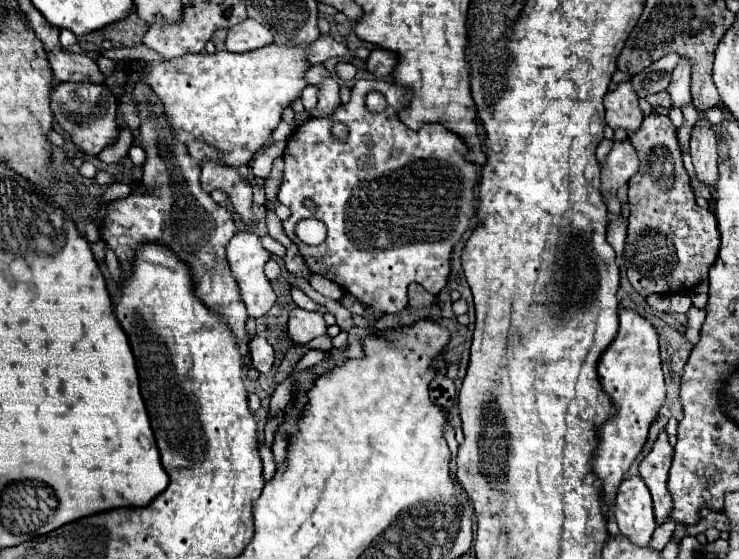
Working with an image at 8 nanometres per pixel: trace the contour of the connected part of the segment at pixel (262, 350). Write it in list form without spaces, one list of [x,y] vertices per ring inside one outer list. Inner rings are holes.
[[[255,336],[255,338],[249,342],[249,354],[251,354],[253,366],[255,366],[261,374],[267,374],[267,372],[271,370],[273,360],[275,360],[275,352],[273,352],[273,346],[271,346],[265,338]]]

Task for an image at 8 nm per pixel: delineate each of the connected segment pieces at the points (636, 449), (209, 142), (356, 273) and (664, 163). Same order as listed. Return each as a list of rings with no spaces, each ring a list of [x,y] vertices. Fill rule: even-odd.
[[[619,310],[619,334],[599,360],[599,380],[605,392],[613,398],[617,414],[607,420],[599,430],[599,448],[593,466],[603,480],[605,488],[605,512],[613,506],[615,492],[625,476],[625,470],[633,464],[637,454],[643,450],[651,422],[657,418],[665,402],[665,380],[659,360],[659,336],[655,326],[639,316],[635,310]]]
[[[275,44],[245,54],[223,50],[215,54],[187,54],[169,62],[131,64],[123,84],[125,92],[117,100],[117,128],[125,126],[133,138],[139,136],[141,118],[133,88],[143,80],[163,102],[175,140],[187,146],[195,164],[203,166],[203,162],[209,160],[207,146],[211,146],[219,152],[223,166],[239,168],[249,164],[253,154],[271,138],[281,122],[283,108],[301,96],[307,86],[303,74],[309,66],[303,48]]]
[[[357,80],[347,104],[341,104],[327,118],[305,120],[293,130],[283,152],[285,176],[279,188],[279,202],[291,210],[291,216],[283,220],[283,230],[299,248],[299,254],[311,272],[337,282],[369,310],[365,316],[369,324],[377,322],[385,314],[403,312],[409,304],[407,286],[411,282],[421,284],[429,294],[439,294],[447,286],[451,274],[451,250],[467,230],[473,216],[477,174],[475,166],[465,160],[463,140],[441,124],[425,124],[419,132],[405,128],[405,124],[397,120],[397,114],[409,98],[409,90],[395,82]],[[373,90],[387,98],[387,108],[383,112],[369,112],[365,106],[365,98]],[[335,122],[343,122],[347,126],[349,136],[345,142],[331,138],[331,124]],[[365,136],[373,138],[373,146],[363,142]],[[305,200],[311,200],[313,208],[307,208],[303,204]],[[303,218],[315,218],[327,226],[325,242],[309,246],[295,236],[295,224]]]
[[[651,114],[643,118],[637,132],[629,132],[627,140],[639,154],[639,170],[629,180],[629,228],[625,244],[625,270],[631,286],[641,294],[689,294],[695,284],[707,280],[709,268],[717,260],[719,252],[719,232],[715,214],[701,208],[695,202],[693,188],[689,184],[689,174],[681,162],[681,150],[675,136],[675,126],[669,116]]]

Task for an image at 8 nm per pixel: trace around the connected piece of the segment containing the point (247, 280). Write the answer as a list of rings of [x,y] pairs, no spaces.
[[[247,232],[235,234],[231,238],[231,242],[227,244],[227,262],[229,262],[229,268],[231,268],[231,274],[233,274],[235,282],[239,286],[239,296],[245,302],[247,314],[251,318],[259,318],[259,316],[267,314],[275,304],[275,292],[273,292],[269,280],[263,274],[263,266],[269,260],[269,256],[271,254],[267,250],[263,250],[257,234],[247,234]]]

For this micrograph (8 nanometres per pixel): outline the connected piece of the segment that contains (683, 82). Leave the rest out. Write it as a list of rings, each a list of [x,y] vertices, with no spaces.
[[[681,58],[673,70],[673,78],[669,84],[669,94],[671,94],[673,106],[681,108],[691,102],[689,84],[691,84],[691,62],[687,58]]]

